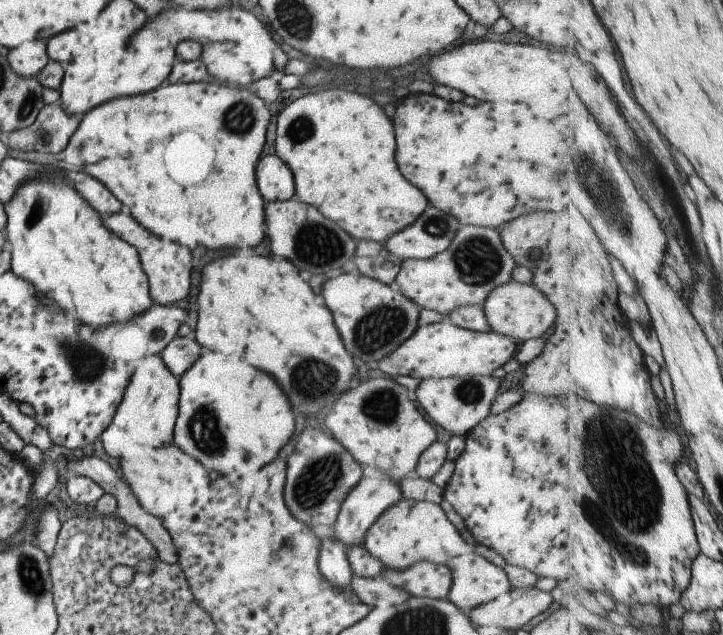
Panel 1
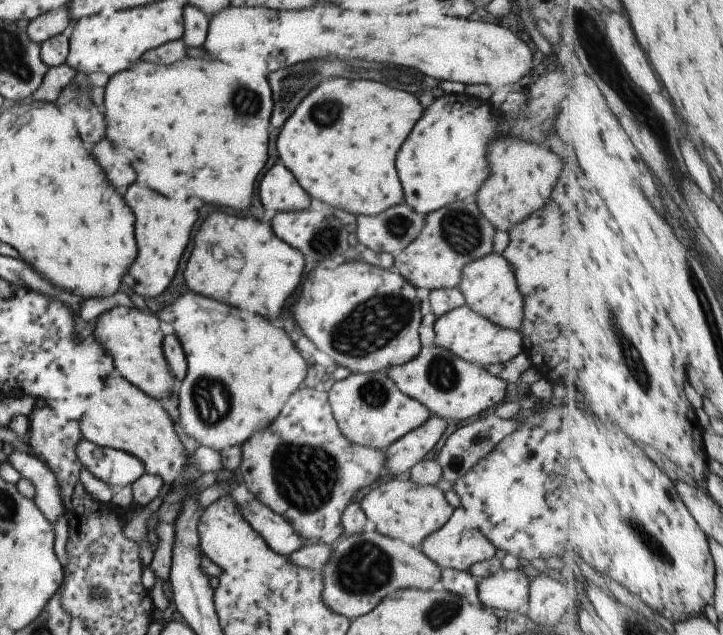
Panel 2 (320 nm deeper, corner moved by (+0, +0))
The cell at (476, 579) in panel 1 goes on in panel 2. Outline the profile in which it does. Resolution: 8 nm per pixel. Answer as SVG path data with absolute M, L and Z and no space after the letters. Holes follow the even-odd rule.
M460 505L452 510L447 522L441 528L428 534L418 547L429 560L432 560L440 569L452 568L458 571L469 570L472 564L493 557L496 548L479 532L470 515Z

